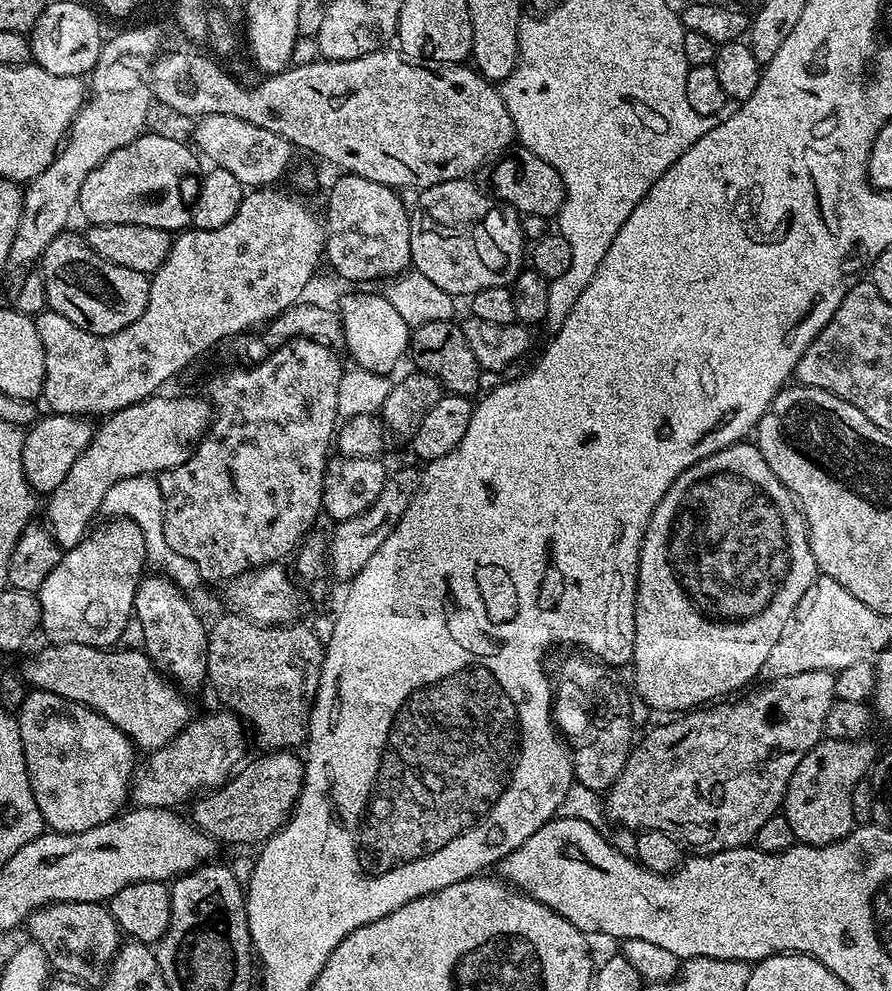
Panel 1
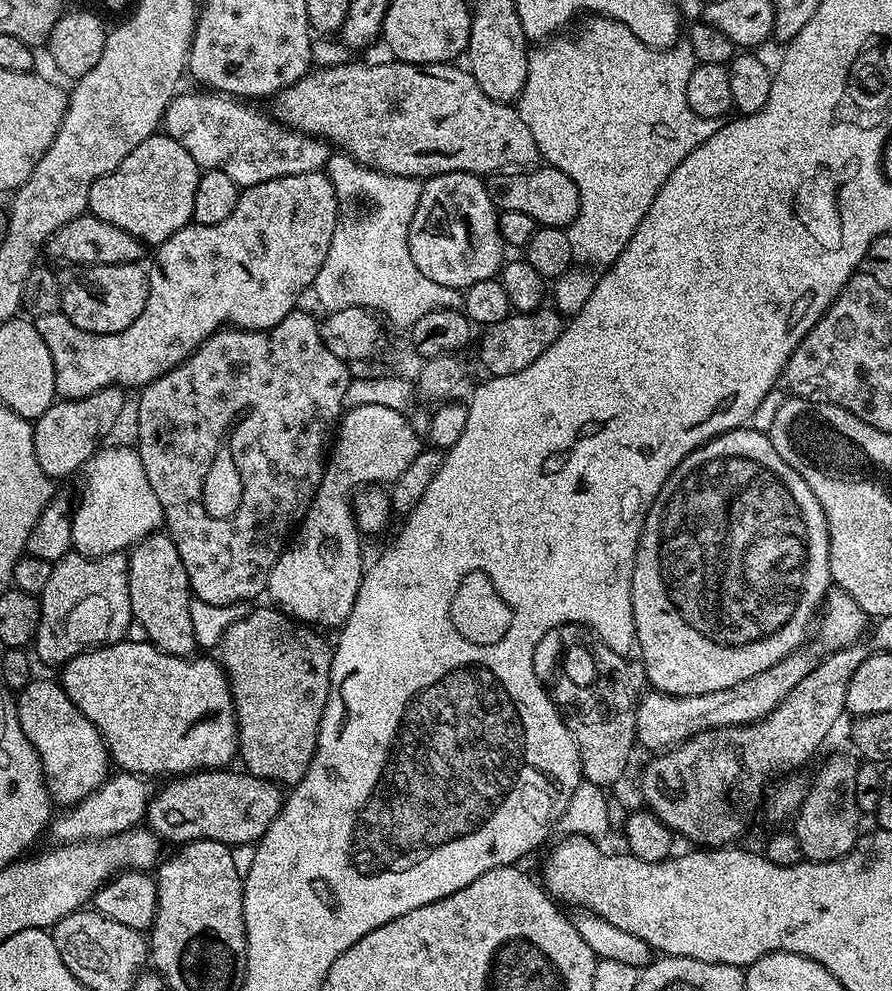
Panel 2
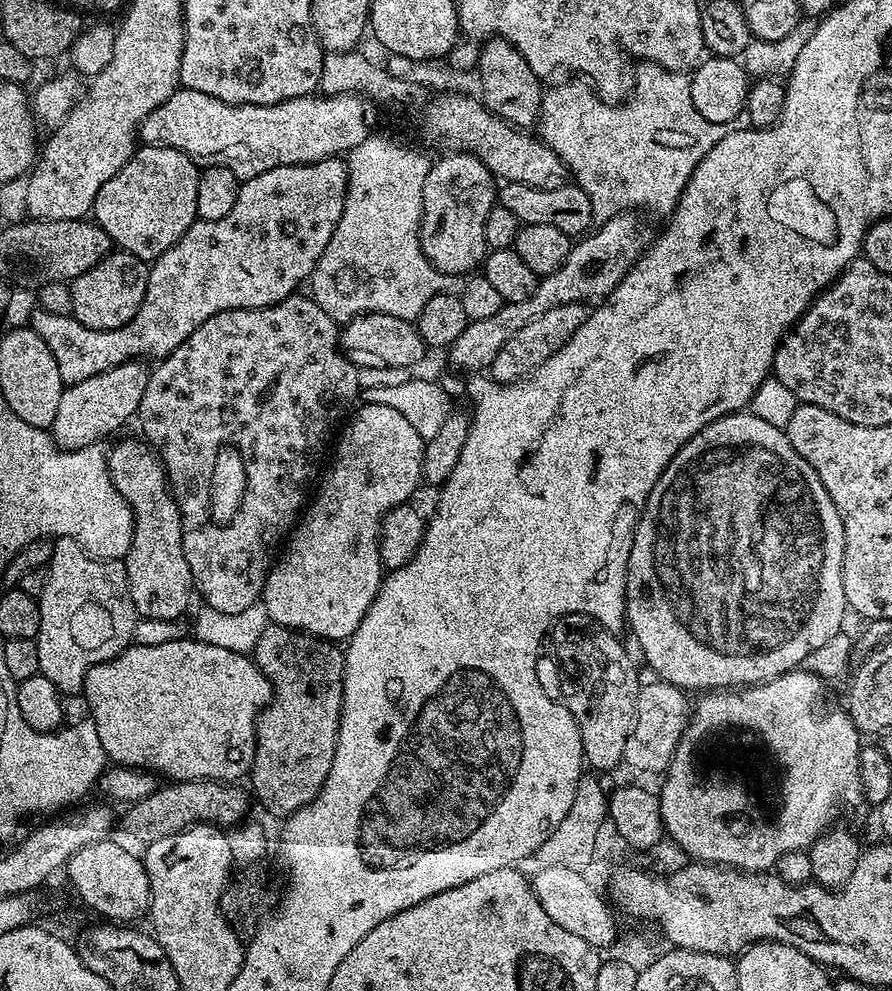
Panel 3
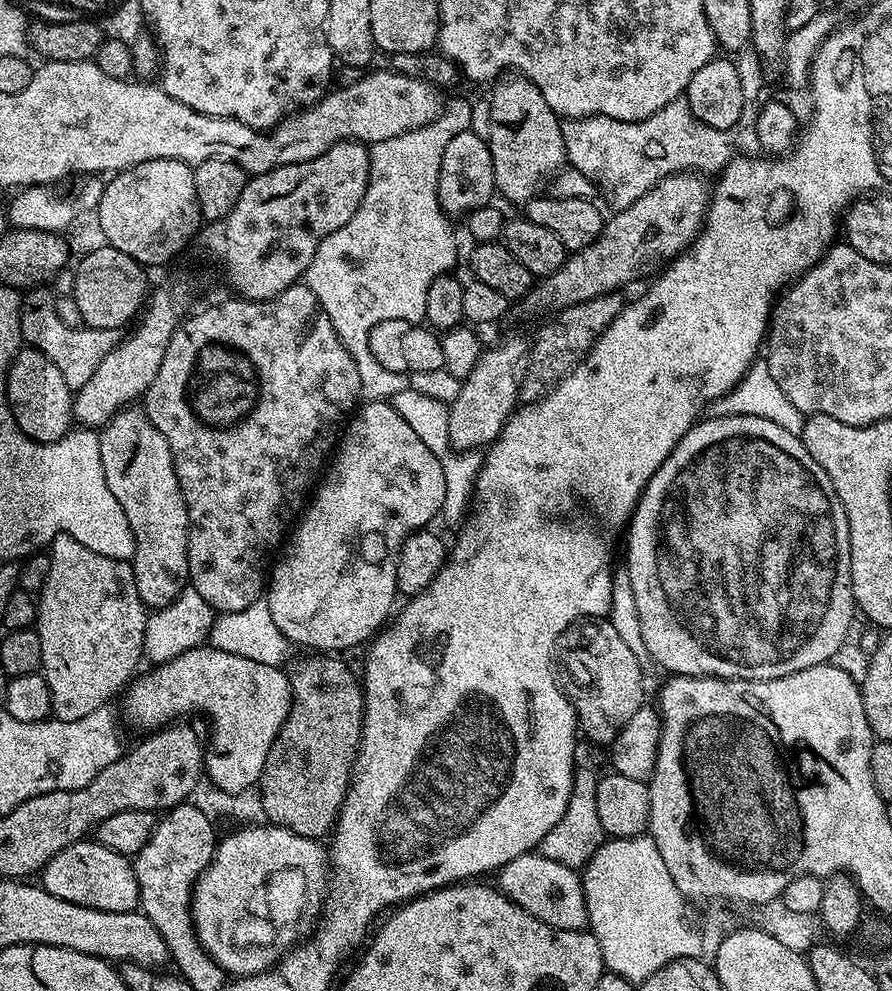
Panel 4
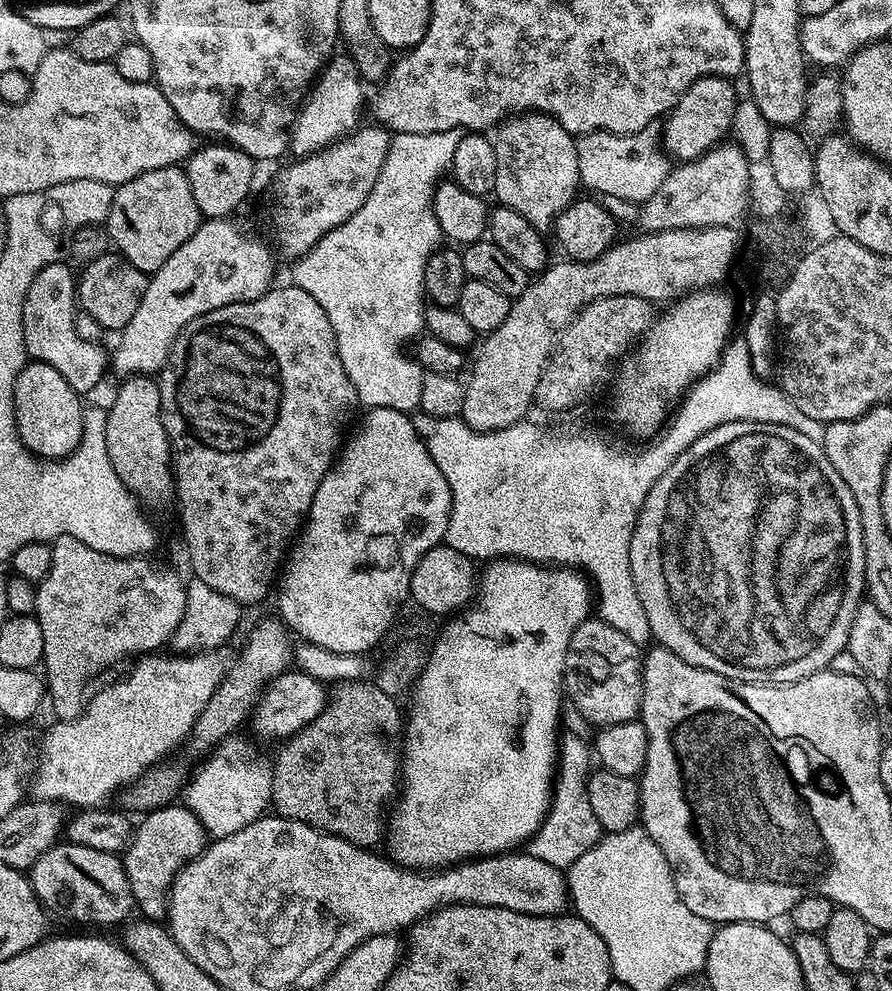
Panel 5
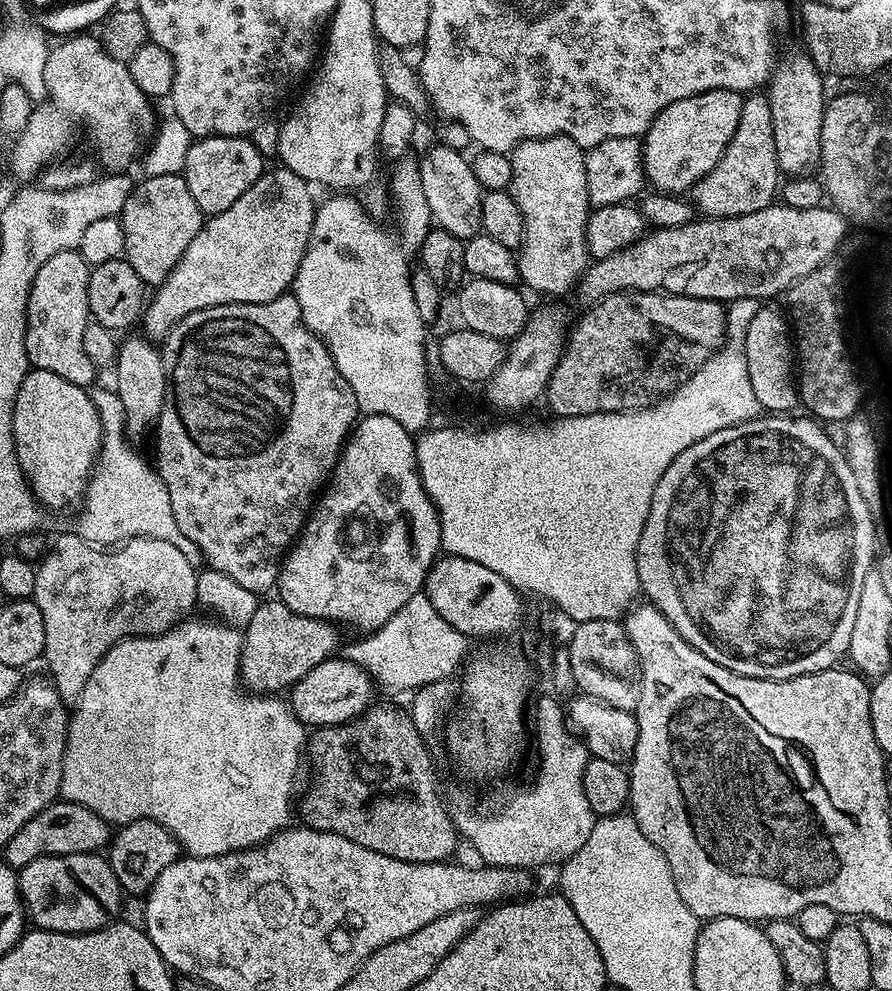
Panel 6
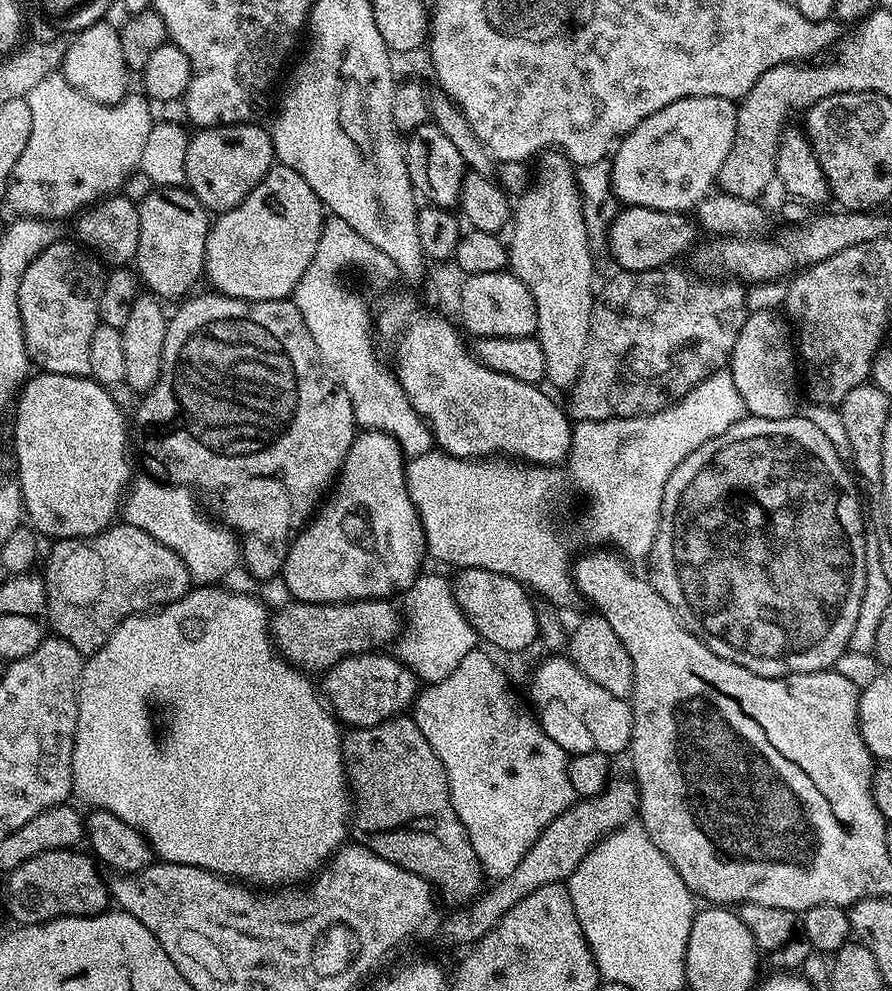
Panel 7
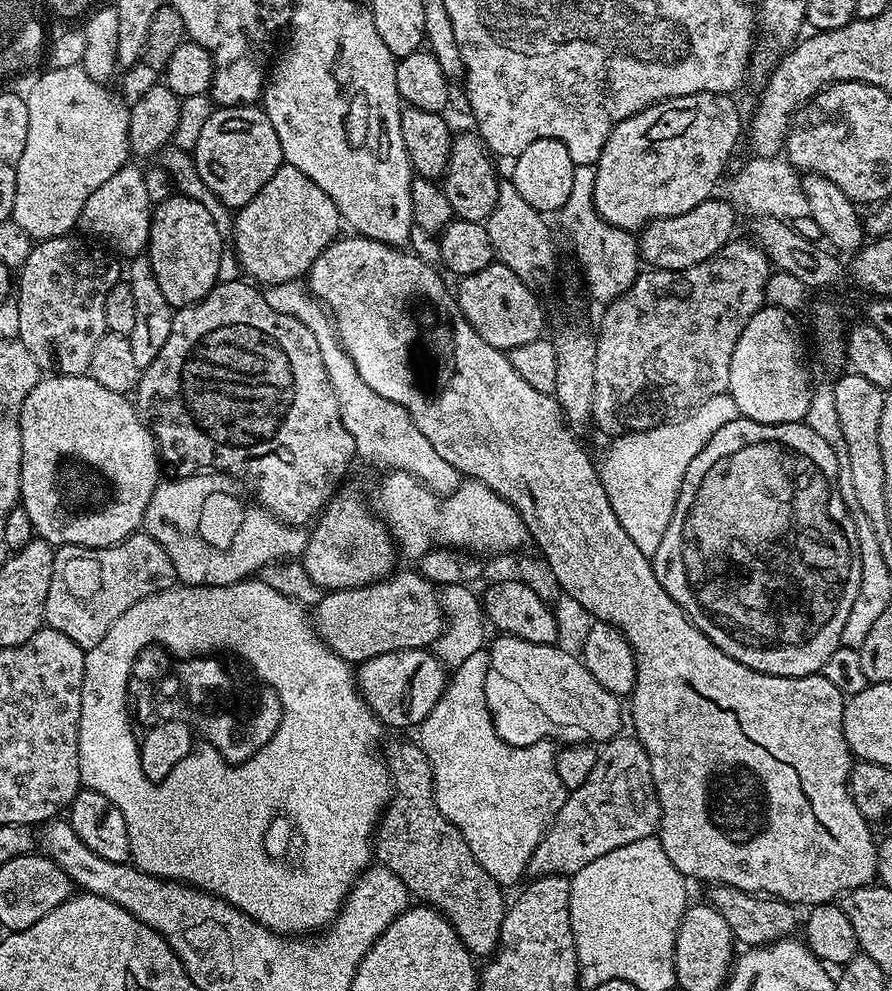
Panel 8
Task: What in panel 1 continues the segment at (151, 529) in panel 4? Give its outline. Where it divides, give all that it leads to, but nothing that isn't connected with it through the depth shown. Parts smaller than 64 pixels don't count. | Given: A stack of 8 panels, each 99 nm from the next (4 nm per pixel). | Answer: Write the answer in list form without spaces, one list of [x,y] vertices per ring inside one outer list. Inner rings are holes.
[[[163,574],[145,575],[134,594],[134,616],[142,622],[144,635],[143,651],[152,659],[153,666],[169,677],[177,688],[191,694],[195,688],[204,688],[208,678],[208,629],[205,617],[195,612],[187,596],[178,588],[176,582]]]

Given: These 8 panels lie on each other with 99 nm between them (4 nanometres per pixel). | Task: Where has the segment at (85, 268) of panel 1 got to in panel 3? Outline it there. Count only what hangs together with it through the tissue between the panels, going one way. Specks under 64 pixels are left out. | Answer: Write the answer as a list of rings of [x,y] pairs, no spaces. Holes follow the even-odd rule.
[[[123,250],[109,252],[98,266],[86,270],[78,279],[71,281],[70,287],[74,306],[72,315],[82,326],[94,330],[114,330],[121,328],[142,306],[142,298],[146,298],[149,265],[139,260],[134,254]]]

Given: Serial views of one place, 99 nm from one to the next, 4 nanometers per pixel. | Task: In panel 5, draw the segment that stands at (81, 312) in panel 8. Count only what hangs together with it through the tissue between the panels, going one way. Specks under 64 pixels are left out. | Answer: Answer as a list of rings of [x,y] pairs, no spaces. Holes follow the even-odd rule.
[[[67,263],[48,264],[30,282],[30,290],[26,290],[26,302],[22,302],[22,338],[24,351],[37,364],[54,366],[62,378],[66,378],[66,386],[77,394],[92,392],[100,384],[100,379],[110,368],[110,356],[103,352],[100,344],[91,344],[78,338],[78,330],[74,330],[74,318],[78,311],[76,294],[77,277],[67,268]]]

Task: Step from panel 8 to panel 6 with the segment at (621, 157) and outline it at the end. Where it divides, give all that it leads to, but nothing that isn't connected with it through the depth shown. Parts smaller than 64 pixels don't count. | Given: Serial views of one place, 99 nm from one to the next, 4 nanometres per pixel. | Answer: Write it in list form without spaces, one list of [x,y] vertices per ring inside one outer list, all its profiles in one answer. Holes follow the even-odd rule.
[[[710,90],[702,94],[694,94],[690,98],[682,98],[666,106],[666,110],[656,115],[654,122],[642,137],[642,165],[647,183],[653,184],[651,187],[657,193],[684,194],[693,188],[703,176],[710,174],[710,170],[724,153],[730,138],[734,136],[744,101],[745,97],[738,92]]]

